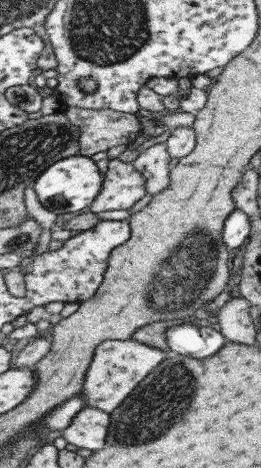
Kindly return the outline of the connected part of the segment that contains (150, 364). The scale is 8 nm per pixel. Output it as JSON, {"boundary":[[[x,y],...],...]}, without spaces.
{"boundary":[[[112,339],[97,346],[91,368],[87,371],[84,382],[84,399],[86,407],[100,407],[110,414],[120,406],[145,378],[164,362],[170,354],[165,350],[150,346],[148,343],[132,339]]]}

